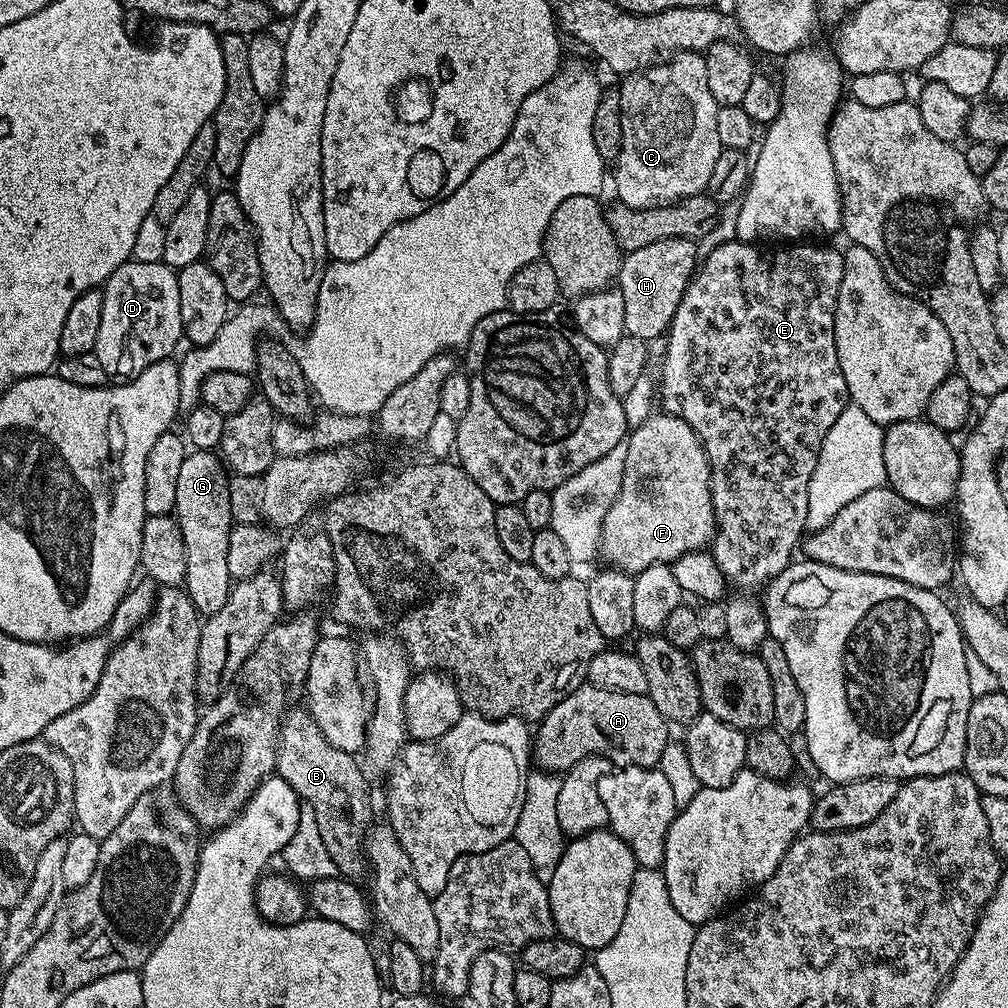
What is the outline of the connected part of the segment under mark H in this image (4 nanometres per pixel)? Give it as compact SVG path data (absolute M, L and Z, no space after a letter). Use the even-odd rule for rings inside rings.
M662 238L662 242L650 242L642 250L627 253L620 261L618 277L622 306L626 306L625 333L646 342L659 341L667 333L697 267L697 241L686 238Z

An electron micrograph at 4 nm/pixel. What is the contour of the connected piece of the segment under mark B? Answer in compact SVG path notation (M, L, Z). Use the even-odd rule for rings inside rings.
M289 707L280 721L279 738L276 740L276 771L275 773L288 782L303 803L307 803L317 819L318 830L321 832L322 842L333 859L337 873L343 879L353 882L366 874L367 861L364 858L364 836L371 828L372 802L368 790L368 782L353 753L338 750L326 742L318 724L314 722L305 707Z

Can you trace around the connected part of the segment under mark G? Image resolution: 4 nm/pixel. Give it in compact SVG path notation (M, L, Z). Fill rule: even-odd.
M193 449L183 458L177 477L177 497L173 515L182 530L186 548L184 589L203 617L213 616L229 597L233 584L229 574L227 551L229 536L234 527L230 510L230 476L222 458L215 451Z

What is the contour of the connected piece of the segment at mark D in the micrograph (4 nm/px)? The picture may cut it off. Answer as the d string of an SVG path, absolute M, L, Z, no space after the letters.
M131 259L114 274L110 274L108 281L102 285L102 322L98 326L98 342L96 343L96 357L102 362L102 370L106 370L109 381L123 382L138 378L142 370L154 366L154 362L169 359L179 344L182 344L184 331L182 330L182 306L178 298L178 278L176 272L167 264L161 262L138 262Z

